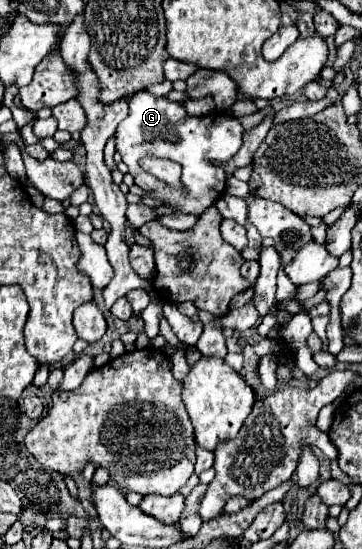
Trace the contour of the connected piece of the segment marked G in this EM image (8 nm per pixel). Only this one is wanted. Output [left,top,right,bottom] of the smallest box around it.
[116,93,242,217]

